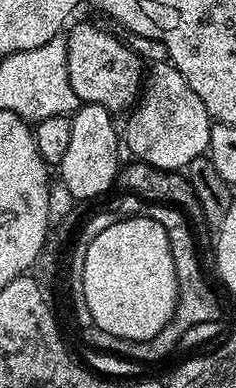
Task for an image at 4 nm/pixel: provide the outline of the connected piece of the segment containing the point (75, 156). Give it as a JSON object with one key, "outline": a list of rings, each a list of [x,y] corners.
{"outline":[[[82,104],[74,111],[70,118],[72,124],[72,136],[68,143],[68,152],[64,156],[60,167],[61,185],[68,188],[68,192],[75,200],[82,198],[98,198],[105,192],[109,186],[115,185],[118,172],[120,169],[120,161],[118,162],[118,146],[120,150],[120,130],[114,127],[115,115],[100,104]]]}

